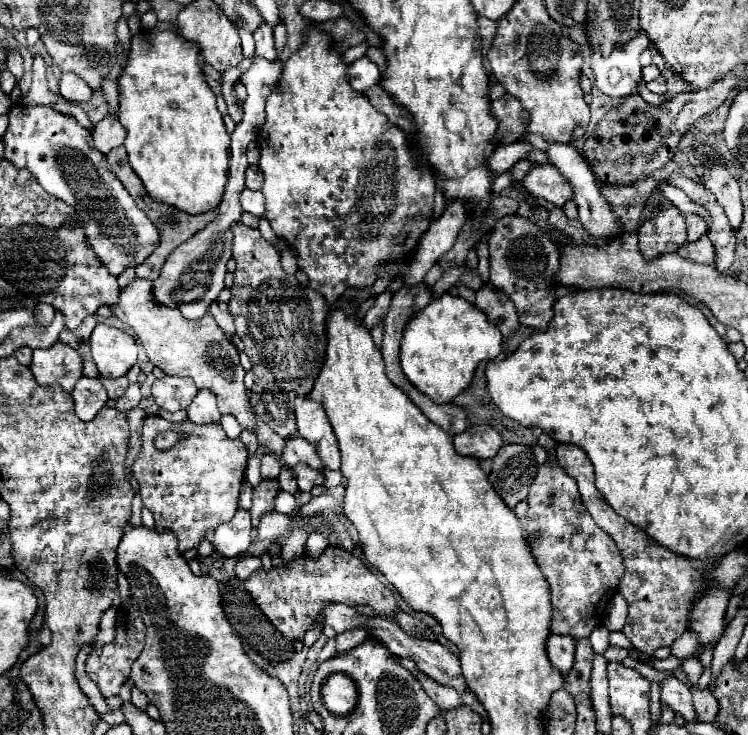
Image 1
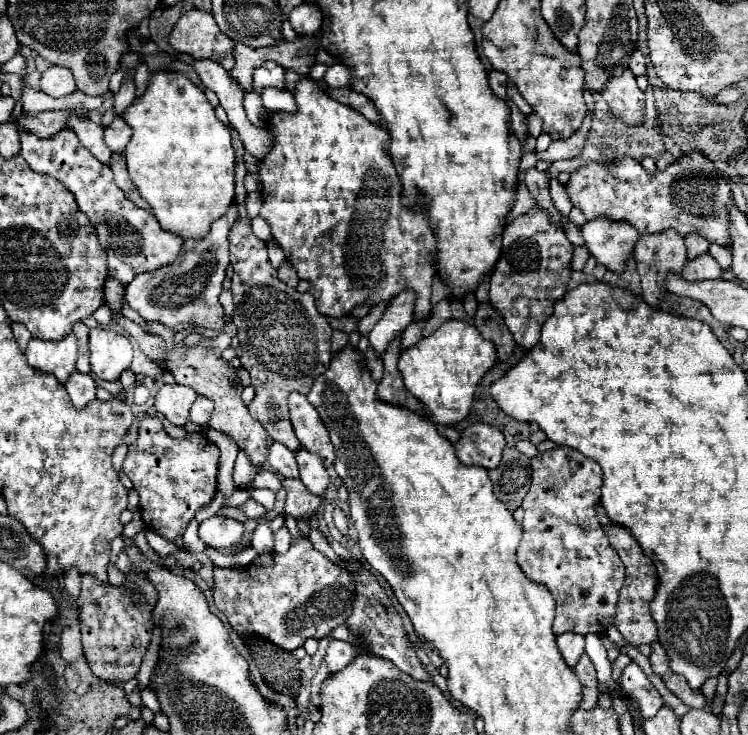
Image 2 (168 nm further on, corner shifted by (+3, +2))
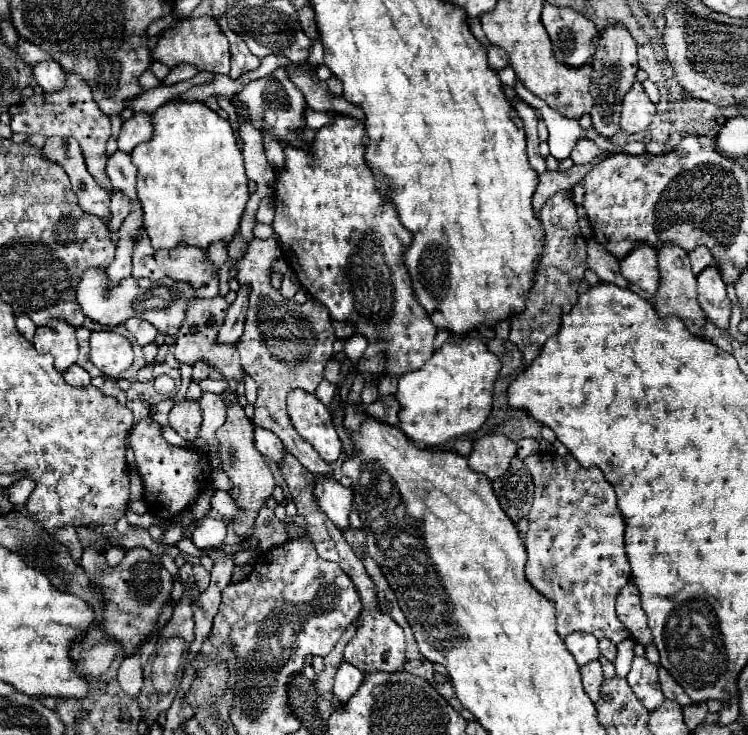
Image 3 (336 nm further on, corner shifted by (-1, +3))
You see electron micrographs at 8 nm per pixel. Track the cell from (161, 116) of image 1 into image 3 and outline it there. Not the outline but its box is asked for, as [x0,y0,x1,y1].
[132,99,248,249]

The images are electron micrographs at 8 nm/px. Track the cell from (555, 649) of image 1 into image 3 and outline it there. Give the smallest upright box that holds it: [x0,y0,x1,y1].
[564,631,600,667]

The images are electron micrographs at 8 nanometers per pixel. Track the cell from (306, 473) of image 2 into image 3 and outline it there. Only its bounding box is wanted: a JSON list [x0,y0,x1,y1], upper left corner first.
[314,477,352,527]

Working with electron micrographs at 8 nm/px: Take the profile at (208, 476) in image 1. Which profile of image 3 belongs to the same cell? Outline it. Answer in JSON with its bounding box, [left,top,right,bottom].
[130,417,212,521]

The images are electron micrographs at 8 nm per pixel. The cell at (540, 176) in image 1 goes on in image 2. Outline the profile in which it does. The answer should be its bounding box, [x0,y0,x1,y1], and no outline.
[566,150,732,246]

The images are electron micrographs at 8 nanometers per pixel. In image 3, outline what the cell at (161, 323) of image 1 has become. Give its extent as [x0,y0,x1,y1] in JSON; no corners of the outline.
[216,389,276,537]

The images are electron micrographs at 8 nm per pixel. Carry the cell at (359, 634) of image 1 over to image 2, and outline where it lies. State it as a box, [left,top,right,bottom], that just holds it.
[326,640,356,674]

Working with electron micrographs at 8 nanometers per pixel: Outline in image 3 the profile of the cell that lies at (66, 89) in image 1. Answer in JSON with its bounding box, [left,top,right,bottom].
[34,59,64,93]

